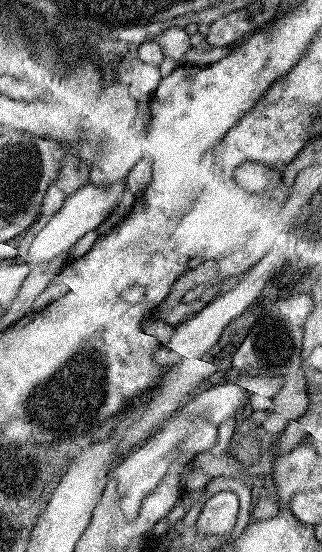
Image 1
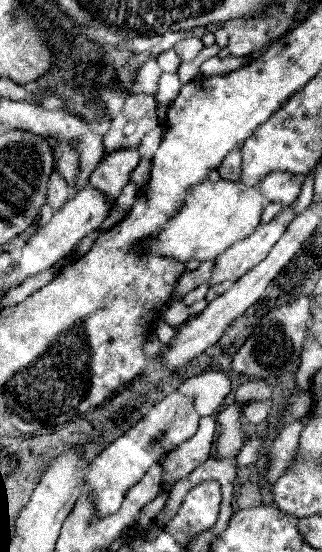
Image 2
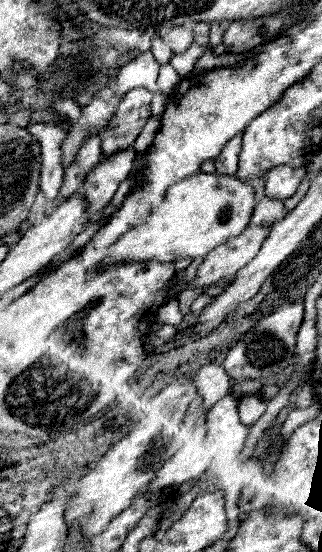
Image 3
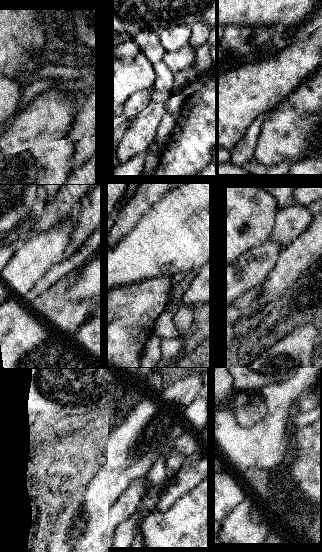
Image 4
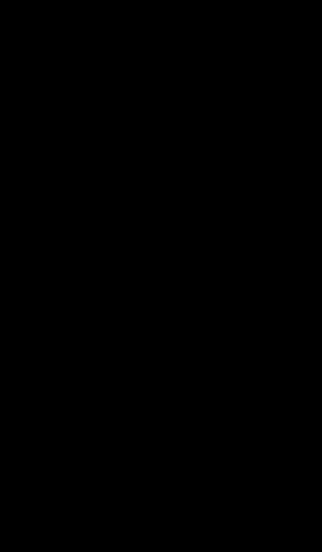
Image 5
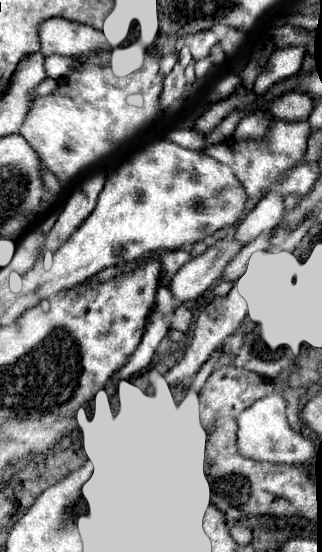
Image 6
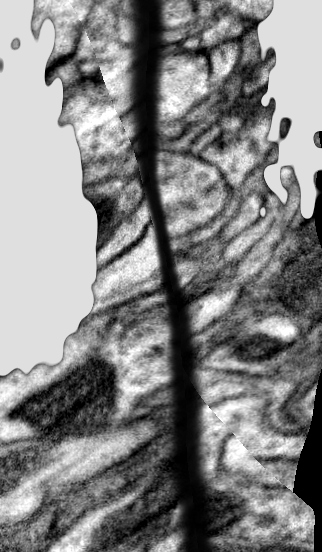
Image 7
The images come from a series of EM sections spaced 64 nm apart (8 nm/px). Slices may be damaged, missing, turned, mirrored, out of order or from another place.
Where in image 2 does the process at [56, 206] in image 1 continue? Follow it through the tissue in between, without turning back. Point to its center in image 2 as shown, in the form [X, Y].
[58, 191]

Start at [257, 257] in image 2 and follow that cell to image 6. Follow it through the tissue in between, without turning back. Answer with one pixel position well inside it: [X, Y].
[201, 272]

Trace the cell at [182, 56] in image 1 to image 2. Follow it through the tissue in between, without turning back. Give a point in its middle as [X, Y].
[187, 49]

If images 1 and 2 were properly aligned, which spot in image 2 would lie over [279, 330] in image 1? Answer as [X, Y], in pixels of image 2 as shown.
[279, 331]

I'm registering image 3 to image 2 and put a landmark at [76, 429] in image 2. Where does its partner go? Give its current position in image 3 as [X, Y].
[82, 432]

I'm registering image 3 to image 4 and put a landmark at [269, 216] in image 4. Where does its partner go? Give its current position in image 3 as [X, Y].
[246, 208]

